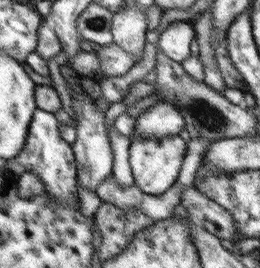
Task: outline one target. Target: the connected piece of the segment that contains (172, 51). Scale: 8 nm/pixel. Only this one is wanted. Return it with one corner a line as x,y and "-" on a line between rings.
175,21
161,33
158,41
159,50
173,61
181,63
190,57
189,45
193,38
196,38
196,34
192,22

